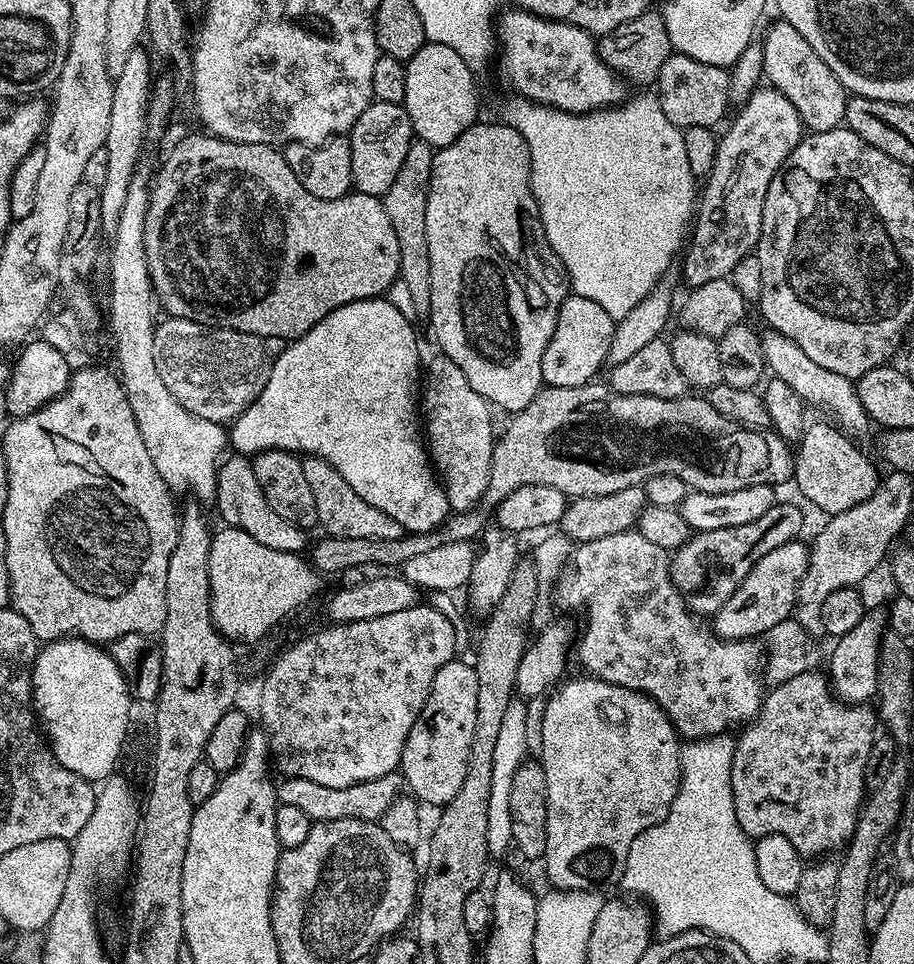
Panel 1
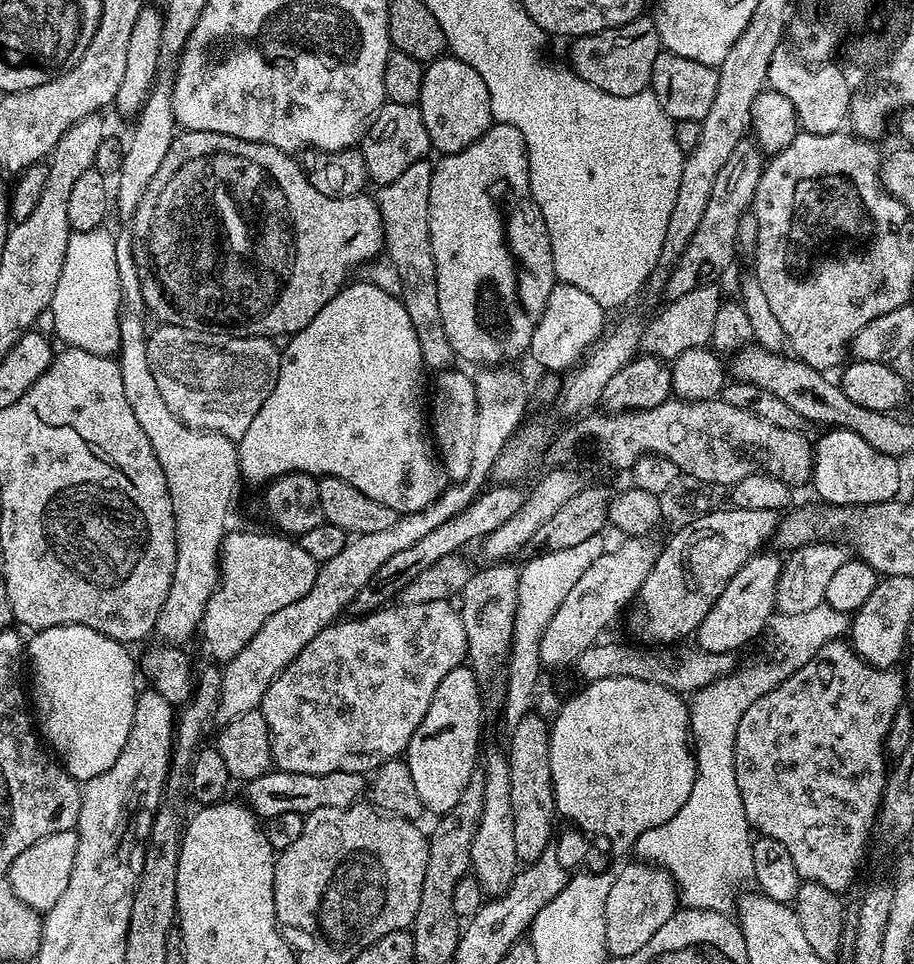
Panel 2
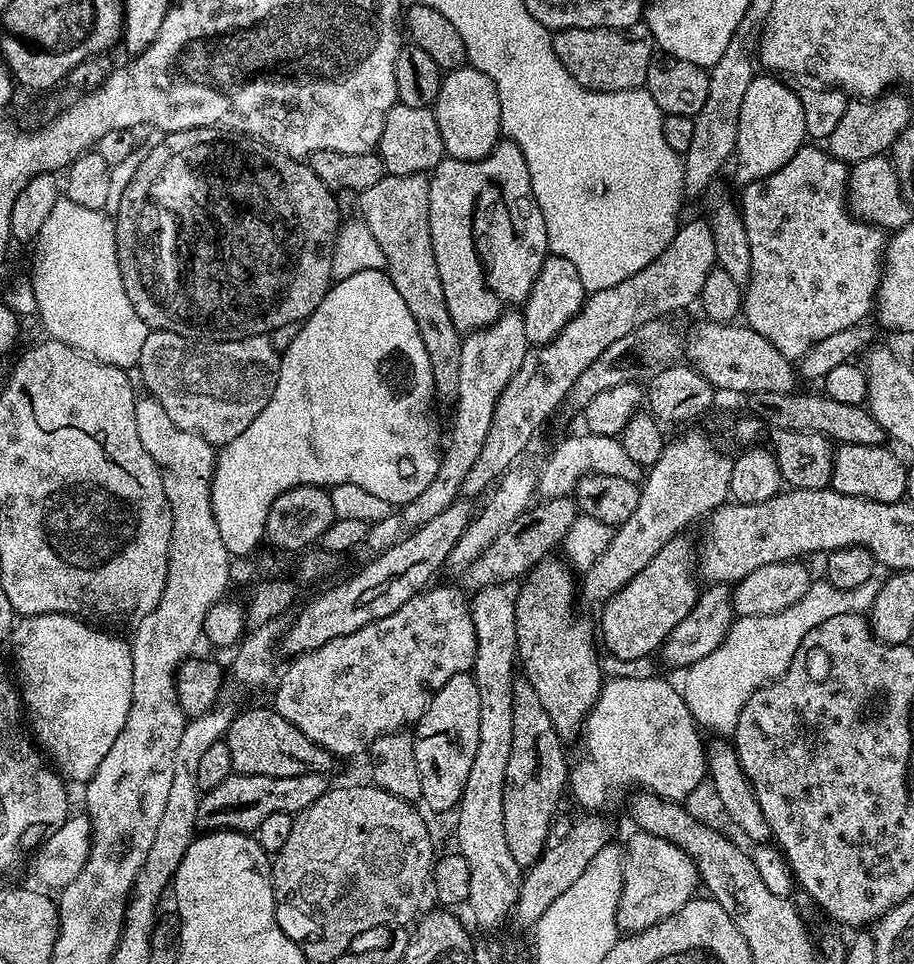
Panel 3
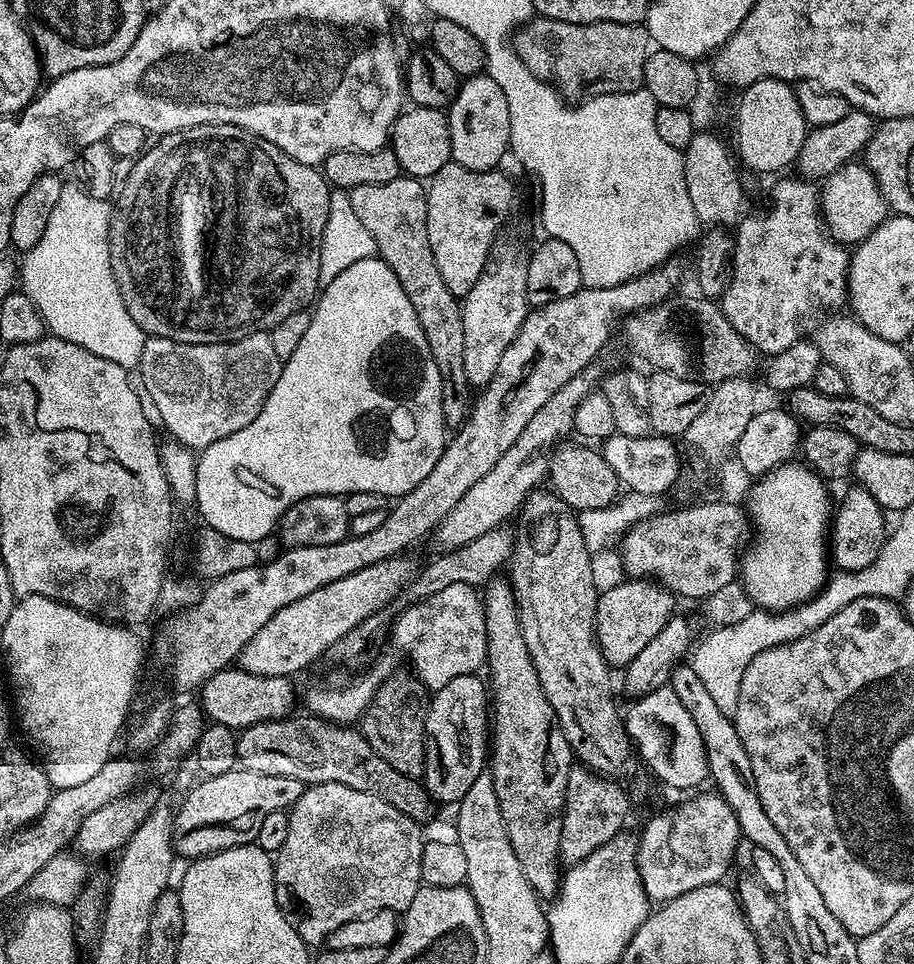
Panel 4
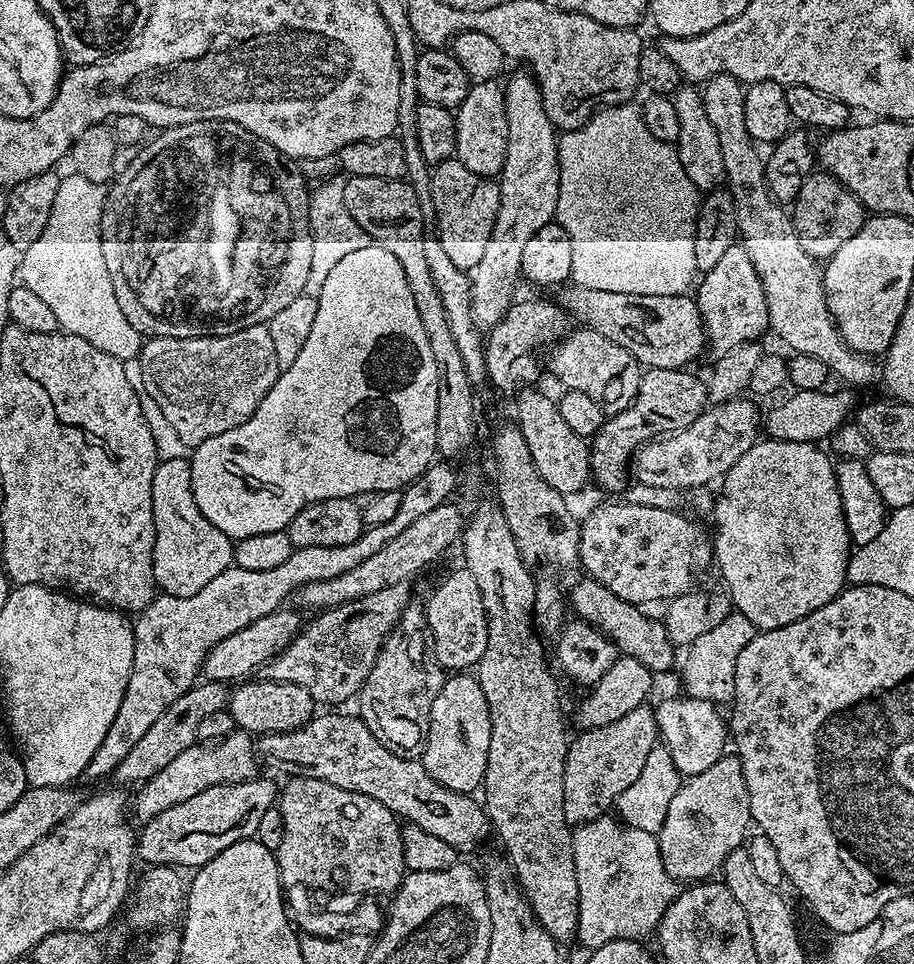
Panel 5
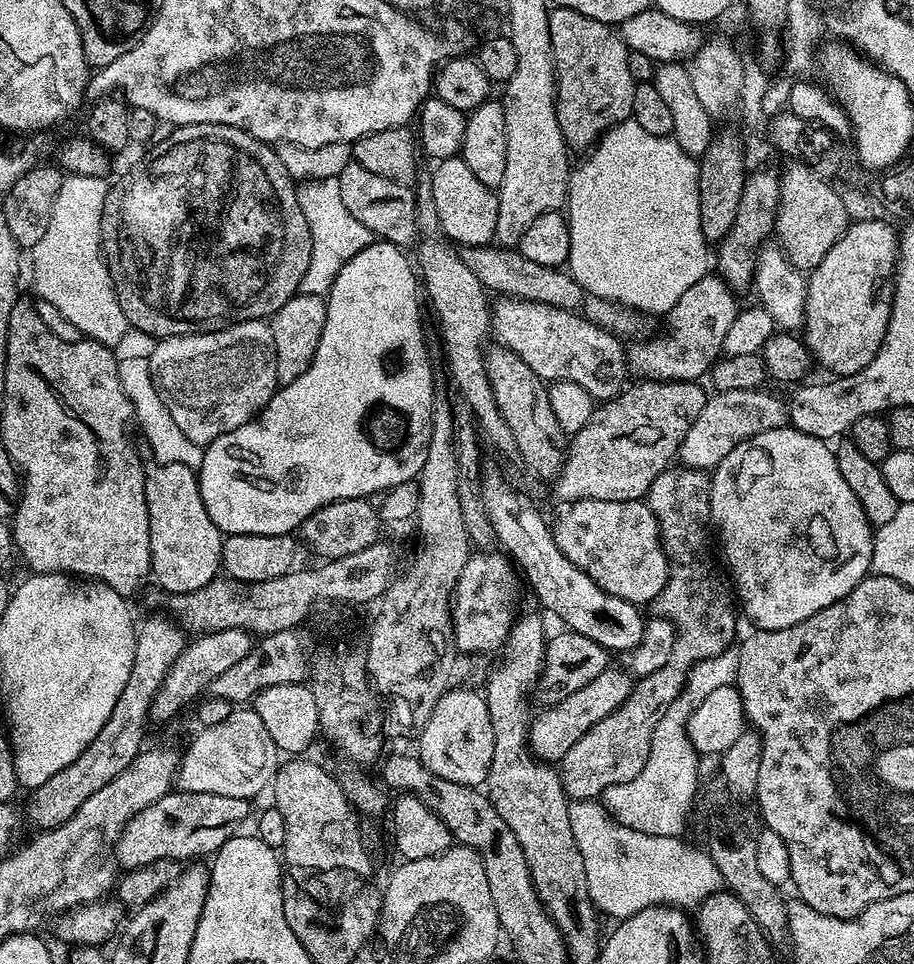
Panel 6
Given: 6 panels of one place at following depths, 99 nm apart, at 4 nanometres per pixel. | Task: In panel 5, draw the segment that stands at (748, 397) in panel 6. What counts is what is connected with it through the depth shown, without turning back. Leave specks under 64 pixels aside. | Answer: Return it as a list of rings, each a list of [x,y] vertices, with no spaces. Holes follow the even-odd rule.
[[[737,398],[721,404],[705,407],[704,413],[690,426],[670,436],[649,440],[634,457],[634,476],[646,486],[662,486],[665,490],[712,486],[723,478],[742,454],[746,454],[762,436],[762,412],[756,409],[757,401],[752,398]]]

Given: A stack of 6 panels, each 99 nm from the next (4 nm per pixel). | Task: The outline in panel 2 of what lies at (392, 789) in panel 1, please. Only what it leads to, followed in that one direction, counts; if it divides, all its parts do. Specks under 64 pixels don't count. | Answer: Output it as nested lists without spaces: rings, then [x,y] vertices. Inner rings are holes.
[[[269,770],[264,775],[247,781],[246,803],[257,816],[267,818],[274,814],[310,813],[319,808],[348,808],[365,795],[366,780],[359,772],[335,772],[334,774],[294,774]]]

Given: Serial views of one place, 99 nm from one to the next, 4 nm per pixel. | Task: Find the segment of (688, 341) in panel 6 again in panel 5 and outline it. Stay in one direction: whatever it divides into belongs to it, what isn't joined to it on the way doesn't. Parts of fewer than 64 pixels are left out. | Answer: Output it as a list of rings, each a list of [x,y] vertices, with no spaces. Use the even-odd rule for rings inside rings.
[[[743,243],[730,246],[725,256],[714,265],[714,270],[699,277],[694,299],[704,319],[706,344],[710,352],[713,352],[713,357],[722,357],[738,346],[759,341],[759,336],[769,331],[766,294]]]

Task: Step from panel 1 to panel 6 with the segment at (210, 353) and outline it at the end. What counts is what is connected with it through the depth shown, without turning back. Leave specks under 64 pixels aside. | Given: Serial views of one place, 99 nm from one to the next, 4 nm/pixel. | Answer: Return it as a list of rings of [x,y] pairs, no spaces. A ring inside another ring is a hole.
[[[264,320],[238,322],[237,324],[231,324],[229,328],[223,328],[217,332],[191,332],[188,336],[163,337],[157,343],[154,354],[148,357],[148,365],[150,366],[152,381],[158,390],[158,398],[162,398],[162,402],[166,406],[170,418],[174,418],[178,430],[182,430],[182,434],[186,434],[186,438],[190,438],[190,442],[201,446],[207,446],[210,442],[214,442],[214,438],[218,438],[222,434],[230,434],[230,430],[238,430],[238,426],[242,426],[246,422],[253,420],[268,405],[270,398],[275,394],[278,387],[275,374],[274,337],[271,333],[271,323],[265,322]]]

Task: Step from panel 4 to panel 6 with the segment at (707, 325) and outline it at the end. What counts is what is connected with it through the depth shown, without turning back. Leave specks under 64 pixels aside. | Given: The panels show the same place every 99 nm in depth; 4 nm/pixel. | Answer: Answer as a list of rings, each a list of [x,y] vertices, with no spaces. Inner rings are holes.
[[[461,247],[459,254],[462,262],[466,262],[466,266],[470,266],[470,270],[474,270],[474,274],[484,283],[484,287],[489,293],[500,292],[496,294],[504,298],[529,300],[546,306],[558,306],[559,308],[571,308],[573,310],[579,309],[581,307],[579,304],[585,300],[582,314],[586,319],[594,321],[599,328],[604,328],[621,338],[627,338],[627,336],[636,336],[632,338],[643,337],[645,335],[643,332],[648,328],[649,317],[645,313],[625,308],[623,304],[616,304],[613,300],[607,300],[606,298],[588,296],[586,299],[584,289],[574,279],[571,272],[560,268],[542,266],[539,262],[530,262],[530,258],[526,258],[515,247]]]

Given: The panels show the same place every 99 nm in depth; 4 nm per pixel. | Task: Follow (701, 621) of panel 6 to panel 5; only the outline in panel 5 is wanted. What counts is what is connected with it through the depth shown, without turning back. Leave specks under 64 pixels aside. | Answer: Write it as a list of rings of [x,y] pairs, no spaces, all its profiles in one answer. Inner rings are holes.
[[[645,706],[630,710],[626,718],[610,722],[610,726],[590,728],[571,741],[566,754],[564,775],[564,813],[569,825],[579,826],[598,820],[617,803],[628,786],[633,786],[642,774],[653,747],[658,744],[656,713]]]

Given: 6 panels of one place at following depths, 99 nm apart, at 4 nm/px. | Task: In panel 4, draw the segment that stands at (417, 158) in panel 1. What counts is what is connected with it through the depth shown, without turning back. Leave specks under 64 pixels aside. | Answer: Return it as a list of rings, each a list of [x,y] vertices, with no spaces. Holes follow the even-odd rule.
[[[402,174],[394,178],[394,182],[382,182],[382,186],[353,188],[350,195],[353,210],[358,214],[359,221],[370,230],[380,259],[387,262],[390,270],[394,270],[398,282],[402,282],[402,290],[406,290],[406,298],[410,298],[410,306],[414,306],[414,314],[418,314],[422,334],[426,334],[426,346],[430,346],[430,354],[434,354],[434,362],[442,378],[444,423],[448,426],[463,425],[470,413],[470,385],[462,359],[461,301],[453,292],[446,290],[446,282],[442,282],[438,262],[434,262],[434,250],[430,250],[428,245],[428,193],[425,185],[419,179]]]

